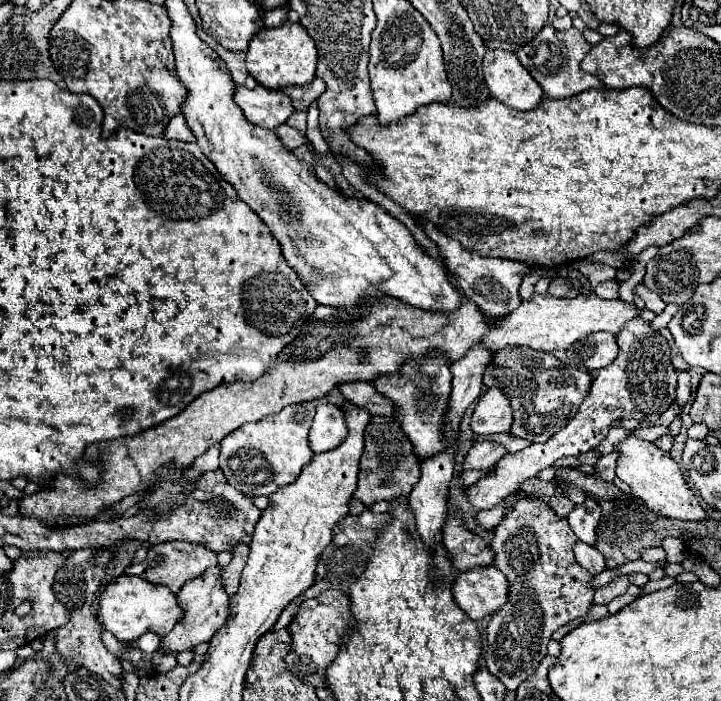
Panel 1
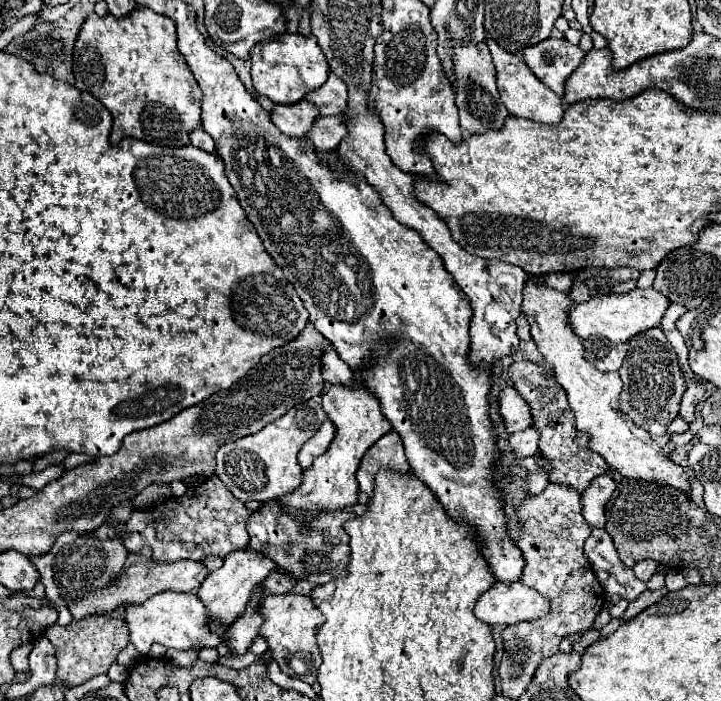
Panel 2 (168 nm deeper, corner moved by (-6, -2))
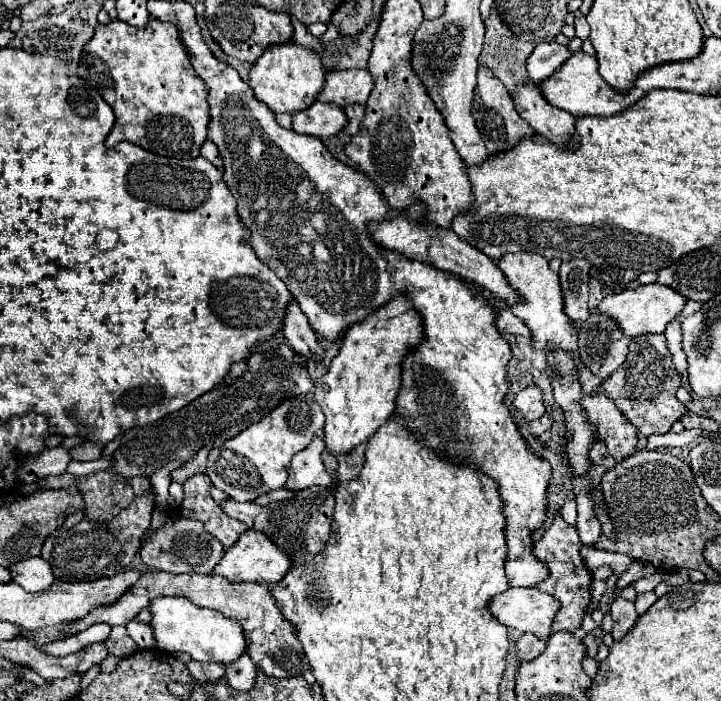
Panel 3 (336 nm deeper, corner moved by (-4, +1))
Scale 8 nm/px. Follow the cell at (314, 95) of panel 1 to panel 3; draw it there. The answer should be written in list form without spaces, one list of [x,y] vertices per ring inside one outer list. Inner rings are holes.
[[[333,70],[327,74],[325,88],[317,100],[337,106],[365,104],[373,88],[375,84],[367,70]]]

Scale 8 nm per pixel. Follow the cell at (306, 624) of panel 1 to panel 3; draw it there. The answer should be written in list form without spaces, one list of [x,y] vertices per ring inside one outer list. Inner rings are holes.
[[[145,572],[137,582],[135,588],[127,590],[123,598],[115,600],[111,606],[97,606],[91,610],[85,618],[75,620],[71,626],[63,628],[63,634],[77,634],[87,630],[95,622],[107,622],[111,626],[127,624],[133,620],[143,608],[149,608],[151,602],[159,596],[183,596],[191,600],[197,606],[219,610],[223,616],[237,620],[247,636],[249,644],[249,656],[263,670],[267,678],[289,678],[289,676],[301,676],[309,664],[305,662],[303,648],[295,636],[295,628],[281,616],[279,608],[275,606],[275,598],[269,594],[267,586],[253,584],[253,582],[229,582],[223,576],[215,574],[167,574],[167,572]]]

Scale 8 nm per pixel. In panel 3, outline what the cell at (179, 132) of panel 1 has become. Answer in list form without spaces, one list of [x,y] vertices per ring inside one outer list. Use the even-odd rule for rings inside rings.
[[[207,140],[207,142],[203,144],[201,156],[207,158],[207,160],[209,160],[213,166],[217,166],[217,168],[223,166],[223,160],[221,160],[221,156],[219,156],[219,150],[217,150],[217,146],[215,146],[211,140]]]

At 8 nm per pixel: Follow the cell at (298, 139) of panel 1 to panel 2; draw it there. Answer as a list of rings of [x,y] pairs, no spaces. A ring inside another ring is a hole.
[[[339,115],[317,119],[317,125],[313,125],[313,129],[309,129],[309,133],[305,135],[305,139],[311,141],[317,151],[335,149],[343,137],[345,137],[345,127]]]

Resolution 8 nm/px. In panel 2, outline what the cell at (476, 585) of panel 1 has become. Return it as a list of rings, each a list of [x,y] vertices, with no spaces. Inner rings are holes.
[[[497,581],[475,603],[475,615],[487,625],[513,625],[549,613],[549,601],[521,581]]]

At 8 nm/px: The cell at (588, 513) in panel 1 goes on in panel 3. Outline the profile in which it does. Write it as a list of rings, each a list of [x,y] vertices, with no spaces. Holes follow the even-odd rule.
[[[617,598],[613,604],[611,604],[611,618],[613,618],[613,630],[611,630],[611,636],[613,640],[621,640],[633,626],[635,626],[635,620],[639,618],[637,612],[635,612],[635,604],[629,602],[629,600],[623,600],[623,598]]]

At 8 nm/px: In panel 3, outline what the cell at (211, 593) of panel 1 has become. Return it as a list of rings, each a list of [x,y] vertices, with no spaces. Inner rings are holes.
[[[245,530],[239,540],[227,548],[225,556],[221,558],[221,562],[215,566],[213,574],[225,576],[231,582],[267,582],[267,584],[275,584],[279,582],[287,570],[291,568],[291,560],[289,556],[283,552],[283,548],[279,548],[271,538],[267,538],[263,532],[257,530]]]

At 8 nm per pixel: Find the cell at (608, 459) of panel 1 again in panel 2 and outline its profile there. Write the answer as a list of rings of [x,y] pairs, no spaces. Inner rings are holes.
[[[611,469],[603,473],[601,477],[595,477],[591,485],[583,491],[583,517],[591,527],[603,527],[605,525],[605,503],[613,495],[613,489],[617,487]]]

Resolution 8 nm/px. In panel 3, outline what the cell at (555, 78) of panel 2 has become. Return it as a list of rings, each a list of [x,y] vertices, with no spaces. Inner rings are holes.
[[[541,42],[535,46],[533,54],[527,60],[527,72],[531,82],[541,82],[549,78],[567,58],[571,56],[567,46],[561,46],[557,42]]]

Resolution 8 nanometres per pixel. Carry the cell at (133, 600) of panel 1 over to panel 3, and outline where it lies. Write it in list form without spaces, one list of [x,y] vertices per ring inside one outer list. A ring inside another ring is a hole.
[[[155,598],[149,610],[153,614],[151,628],[157,644],[167,652],[187,652],[197,662],[217,662],[223,666],[233,664],[247,652],[247,640],[241,624],[211,608],[195,606],[187,598]]]

